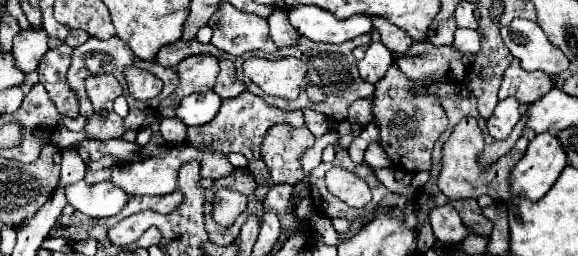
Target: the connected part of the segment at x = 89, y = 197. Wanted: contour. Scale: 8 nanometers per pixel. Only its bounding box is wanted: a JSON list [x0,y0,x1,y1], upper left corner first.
[66,179,128,217]

